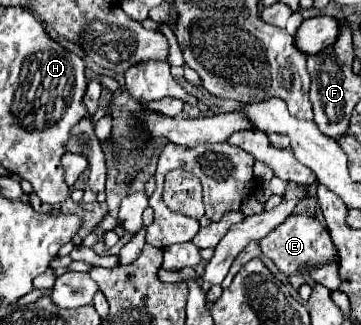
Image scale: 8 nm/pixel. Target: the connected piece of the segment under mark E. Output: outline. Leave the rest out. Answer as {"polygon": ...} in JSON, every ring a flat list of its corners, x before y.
{"polygon":[[300,213,300,215,290,215,280,227,276,227,270,235,266,235,260,241,262,253,274,261,274,265,284,273,284,275,302,275,314,271,314,267,322,267,322,263,330,263,330,259,338,259,338,251,330,239,330,233,326,227,312,215]]}

